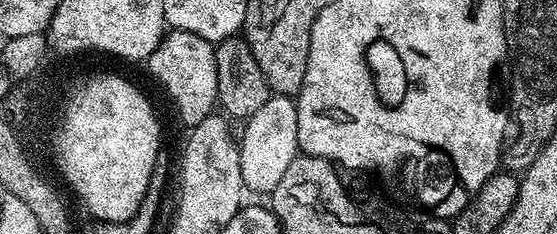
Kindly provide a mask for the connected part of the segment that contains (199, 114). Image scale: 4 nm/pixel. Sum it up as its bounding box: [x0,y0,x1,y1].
[146,31,218,126]

